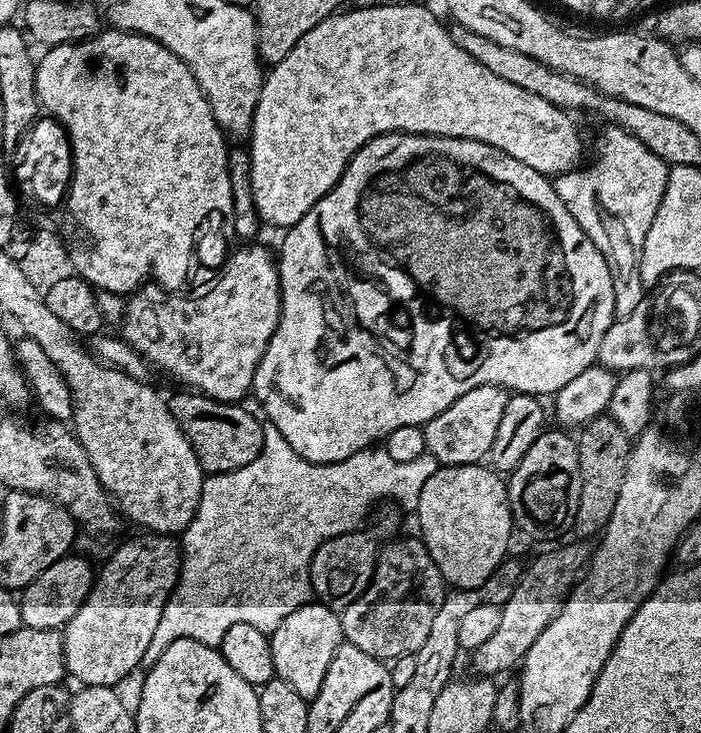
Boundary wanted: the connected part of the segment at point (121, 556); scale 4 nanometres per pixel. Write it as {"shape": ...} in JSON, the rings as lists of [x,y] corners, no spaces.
{"shape":[[[140,534],[144,536],[136,536],[133,540],[125,542],[121,548],[116,548],[112,552],[112,557],[105,562],[101,568],[95,573],[92,589],[86,598],[86,602],[82,602],[82,606],[78,606],[78,614],[74,614],[74,618],[70,618],[70,622],[64,625],[62,635],[64,637],[64,666],[69,677],[73,676],[80,686],[106,686],[113,687],[117,682],[115,680],[124,680],[136,667],[144,664],[144,655],[150,646],[150,641],[154,638],[154,629],[158,627],[158,618],[162,618],[162,610],[166,606],[166,602],[172,597],[172,592],[176,589],[176,581],[180,579],[180,561],[182,559],[182,548],[179,543],[176,544],[171,535],[168,534]]]}

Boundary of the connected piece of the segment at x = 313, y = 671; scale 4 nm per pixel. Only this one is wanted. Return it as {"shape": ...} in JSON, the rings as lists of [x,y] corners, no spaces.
{"shape":[[[309,602],[294,610],[294,614],[286,614],[282,626],[271,632],[270,639],[275,679],[288,683],[304,700],[311,702],[318,690],[322,690],[322,681],[326,678],[326,670],[330,670],[338,646],[345,643],[340,612],[319,602]]]}

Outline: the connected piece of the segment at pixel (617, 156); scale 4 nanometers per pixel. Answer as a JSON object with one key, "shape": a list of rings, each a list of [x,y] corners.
{"shape":[[[611,126],[603,130],[596,161],[589,168],[580,166],[555,177],[554,183],[558,198],[562,198],[574,222],[582,226],[590,242],[598,246],[602,258],[606,258],[614,282],[614,310],[617,317],[626,317],[646,296],[640,277],[642,250],[646,246],[646,230],[650,230],[650,222],[654,222],[666,190],[669,165],[658,154],[650,154],[626,130]]]}

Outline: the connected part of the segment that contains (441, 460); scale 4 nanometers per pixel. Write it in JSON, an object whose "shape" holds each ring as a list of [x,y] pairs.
{"shape":[[[483,384],[474,386],[474,390],[466,390],[466,394],[462,394],[462,398],[446,406],[442,414],[430,418],[423,424],[427,455],[433,456],[440,466],[481,463],[492,451],[494,434],[498,434],[502,414],[506,414],[509,395],[509,389],[499,388],[497,384]]]}

